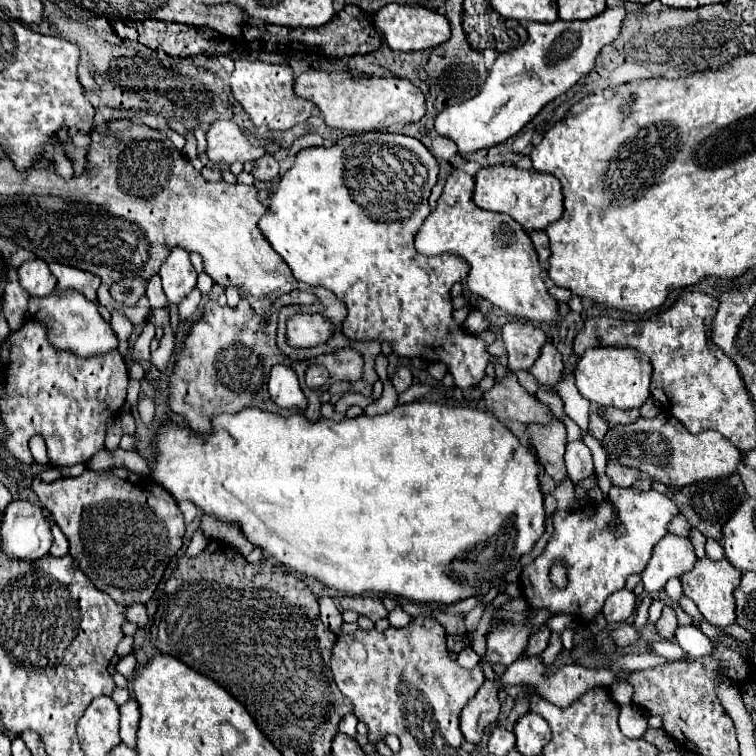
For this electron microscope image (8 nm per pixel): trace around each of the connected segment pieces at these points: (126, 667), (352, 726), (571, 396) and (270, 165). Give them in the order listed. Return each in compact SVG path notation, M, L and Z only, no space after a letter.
M130 652L127 656L122 658L120 662L115 666L118 673L122 674L127 680L130 679L130 664L134 665L136 663L136 659L134 656L134 652Z
M348 712L348 714L342 716L338 730L344 732L344 734L348 734L348 736L354 736L354 734L356 734L356 726L358 726L358 718L356 718L356 714L354 714L354 712Z
M566 376L558 384L558 396L564 402L564 412L580 426L582 436L588 434L588 416L590 416L590 402L578 394L578 388L574 386L574 378Z
M266 154L266 156L262 156L260 160L254 162L252 176L256 180L262 180L262 182L274 182L274 180L280 178L280 164L274 160L274 156Z

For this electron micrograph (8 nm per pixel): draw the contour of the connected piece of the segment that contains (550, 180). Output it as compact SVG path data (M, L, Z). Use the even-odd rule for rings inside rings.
M490 166L482 168L476 176L474 188L474 202L482 210L492 210L500 214L512 216L526 232L532 230L546 230L552 222L562 218L562 192L560 182L552 174L540 174L534 168L522 170L516 166Z

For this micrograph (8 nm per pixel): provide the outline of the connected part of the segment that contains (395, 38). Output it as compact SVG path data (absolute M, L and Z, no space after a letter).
M388 4L388 6L380 8L376 14L372 14L370 18L372 18L374 28L382 34L382 40L384 40L384 44L390 50L400 50L400 52L426 50L426 48L442 44L450 36L450 24L448 24L448 20L442 14L432 12L432 10L424 8L424 6Z

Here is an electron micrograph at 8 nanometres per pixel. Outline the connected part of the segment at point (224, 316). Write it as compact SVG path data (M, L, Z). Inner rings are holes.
M296 290L286 296L280 296L274 302L272 316L266 324L256 316L256 312L250 308L248 300L242 298L236 308L230 306L218 306L216 302L206 302L204 314L200 322L194 326L190 336L186 338L184 350L176 354L176 366L174 374L170 378L170 408L190 422L190 428L198 434L210 434L212 432L212 418L218 414L236 414L244 408L258 408L264 412L280 414L280 416L292 416L302 414L310 422L316 422L320 418L320 400L318 394L322 390L310 390L304 382L304 370L310 364L294 362L288 356L280 352L276 346L276 312L280 312L282 306L288 306L290 302L298 302L298 306L310 306L318 298L306 290ZM274 364L286 364L290 368L296 366L296 374L300 378L300 386L308 398L308 408L304 412L294 412L288 408L280 408L270 400L268 394L268 378L270 368Z

